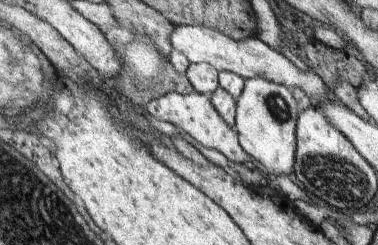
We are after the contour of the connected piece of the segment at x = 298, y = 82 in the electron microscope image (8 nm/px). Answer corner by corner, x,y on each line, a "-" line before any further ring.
181,24
174,27
174,31
170,35
170,43
174,51
180,51
186,55
190,64
204,62
212,65
212,68
215,68
219,73
222,71
232,72
245,81
249,78
260,77
284,85
291,90
298,88
310,98
312,103
335,100
334,94
312,69
300,71
292,61
285,57
284,53
278,53
278,51
270,48
257,36
236,41
204,25

